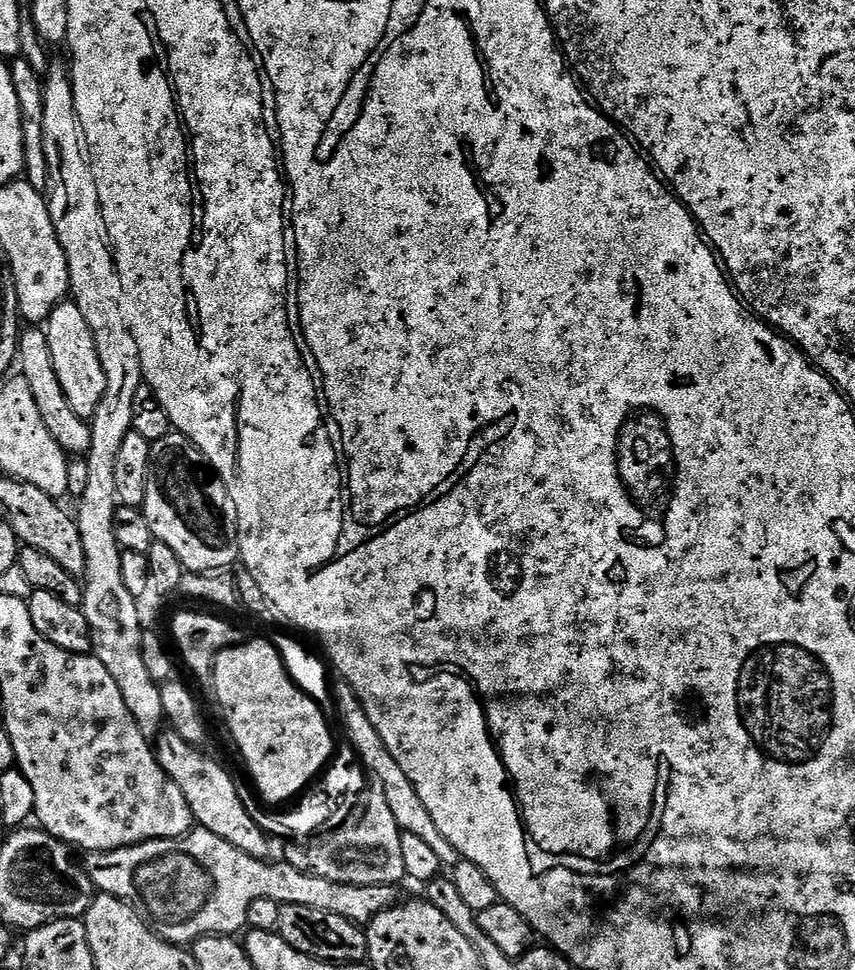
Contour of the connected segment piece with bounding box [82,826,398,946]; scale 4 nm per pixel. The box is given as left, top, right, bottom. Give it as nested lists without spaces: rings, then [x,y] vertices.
[[[196,826],[191,832],[173,840],[144,840],[129,848],[115,848],[109,852],[89,852],[83,857],[82,867],[92,880],[92,885],[105,896],[113,896],[139,912],[149,928],[163,940],[172,944],[191,946],[202,936],[232,936],[248,923],[250,902],[270,898],[279,904],[314,906],[314,910],[330,910],[342,914],[350,922],[366,926],[380,912],[397,903],[397,889],[391,884],[343,884],[330,882],[321,876],[298,870],[287,862],[267,864],[267,859],[251,856],[238,846],[218,838],[210,830]]]

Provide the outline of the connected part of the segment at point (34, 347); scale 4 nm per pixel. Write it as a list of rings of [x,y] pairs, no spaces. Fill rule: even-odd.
[[[28,326],[21,331],[18,345],[18,372],[26,378],[26,382],[30,382],[38,414],[42,414],[42,422],[46,430],[50,430],[54,442],[58,442],[58,446],[62,446],[62,450],[67,452],[69,457],[87,457],[92,445],[91,423],[78,418],[78,414],[74,414],[74,409],[70,407],[70,402],[66,402],[66,393],[62,391],[62,385],[58,382],[58,373],[54,370],[54,358],[50,358],[48,333],[43,327]]]

